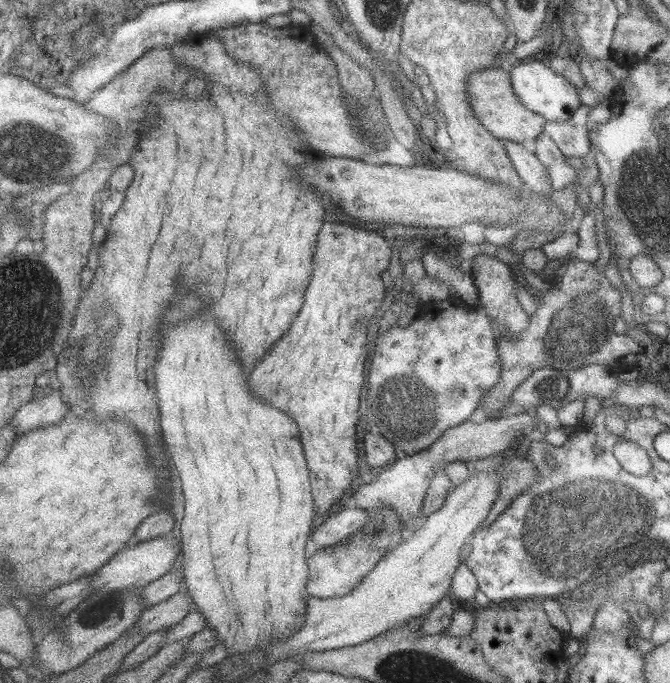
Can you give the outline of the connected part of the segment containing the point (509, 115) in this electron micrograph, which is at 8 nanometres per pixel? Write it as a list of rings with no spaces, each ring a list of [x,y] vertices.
[[[507,67],[483,68],[467,76],[467,102],[480,125],[495,139],[530,145],[543,132],[546,120],[527,110],[513,94]]]

